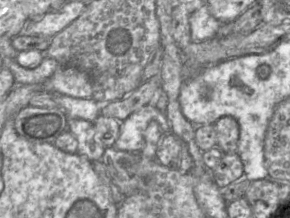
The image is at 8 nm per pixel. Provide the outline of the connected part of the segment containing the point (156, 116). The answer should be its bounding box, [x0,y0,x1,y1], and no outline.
[112,104,172,153]

